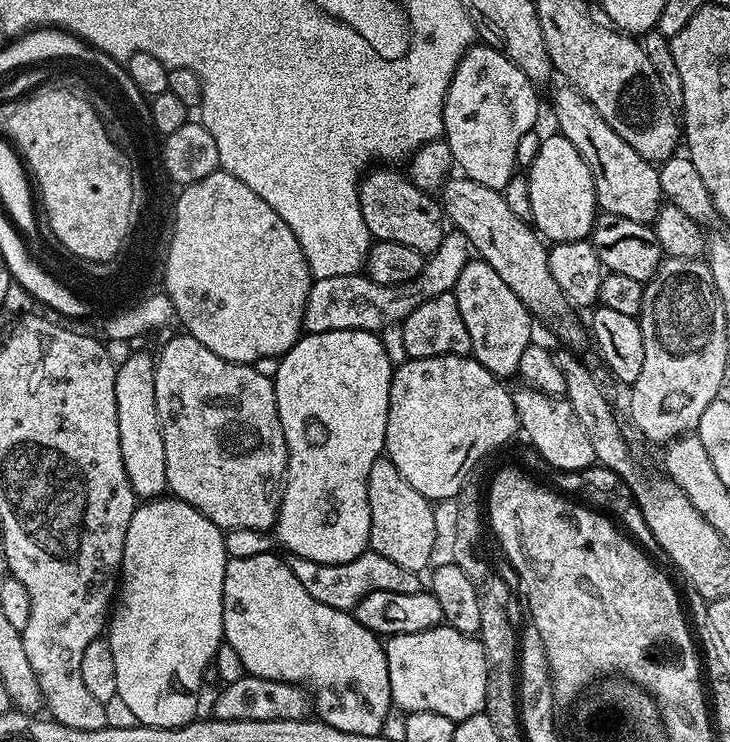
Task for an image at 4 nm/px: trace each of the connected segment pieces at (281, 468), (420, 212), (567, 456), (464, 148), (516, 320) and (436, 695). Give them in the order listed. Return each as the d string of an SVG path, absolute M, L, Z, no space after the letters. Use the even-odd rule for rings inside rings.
M172 336L155 357L154 398L166 450L166 488L175 499L194 506L222 530L254 530L267 533L275 525L288 470L288 447L278 418L276 385L262 378L255 366L235 364L206 350L198 338Z
M376 166L361 179L360 209L366 222L366 230L376 240L386 242L402 242L402 246L410 246L414 250L431 254L438 250L446 228L446 216L442 204L435 195L425 189L414 186L403 171L395 172L392 166Z
M520 386L512 392L512 401L516 407L516 418L522 432L528 435L536 452L557 473L577 472L597 463L594 446L590 442L590 434L578 422L578 414L568 405L567 399L556 399L539 392L537 388Z
M483 42L473 43L466 55L458 62L444 99L444 134L448 141L453 165L468 179L478 182L482 186L490 186L503 190L513 176L517 175L518 141L522 134L533 131L537 127L536 119L540 116L540 100L536 97L537 85L522 74L506 54L497 48L489 48Z
M479 258L469 259L468 265L458 278L454 291L458 310L462 310L462 322L466 322L466 331L470 333L472 359L478 361L482 366L486 366L486 370L490 370L490 374L501 378L515 377L518 373L518 362L522 359L522 350L526 350L526 346L533 343L534 340L534 336L532 336L534 317L528 311L528 307L518 298L518 294L514 294L514 290L510 290L510 286L506 286L506 282L502 282L498 270L494 270L494 266L490 266Z
M449 626L398 634L387 637L384 653L388 659L392 703L397 709L405 713L430 710L434 714L446 714L446 718L457 722L484 711L488 663L484 648L475 635L460 633Z

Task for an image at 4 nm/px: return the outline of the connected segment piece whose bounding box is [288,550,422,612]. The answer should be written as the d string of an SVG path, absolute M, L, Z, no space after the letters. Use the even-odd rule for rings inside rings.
M366 551L358 558L354 558L348 564L323 564L313 560L304 560L301 556L292 556L288 560L290 570L294 570L294 578L306 586L306 591L318 602L325 606L334 606L338 610L347 612L355 609L358 602L366 594L374 590L390 590L394 594L414 594L421 591L421 577L410 570L404 570L402 566L390 562L390 558L382 558L382 554L374 551Z

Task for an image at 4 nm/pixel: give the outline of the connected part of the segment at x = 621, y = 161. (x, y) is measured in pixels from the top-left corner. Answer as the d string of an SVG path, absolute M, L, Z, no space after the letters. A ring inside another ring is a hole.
M563 86L552 96L552 116L556 119L559 135L565 136L582 154L594 178L596 203L601 213L618 214L620 219L651 225L662 203L660 173L651 160L642 158L630 142L614 131L614 126L594 110L594 106L577 88Z

